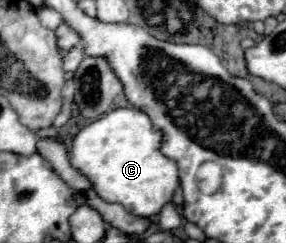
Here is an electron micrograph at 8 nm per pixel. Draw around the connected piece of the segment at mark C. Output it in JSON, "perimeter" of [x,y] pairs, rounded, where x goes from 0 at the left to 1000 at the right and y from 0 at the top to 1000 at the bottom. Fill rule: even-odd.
{"perimeter":[[[402,444],[297,519],[255,576],[248,675],[311,741],[374,831],[423,840],[472,889],[542,889],[605,823],[626,765],[619,675],[563,626],[570,543],[542,535],[521,477],[479,444]]]}

